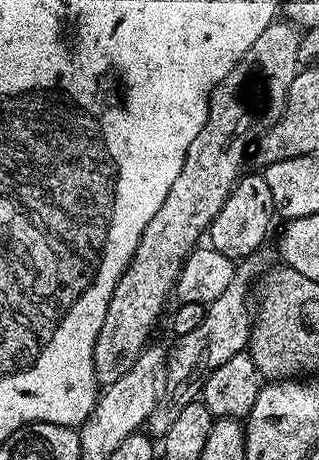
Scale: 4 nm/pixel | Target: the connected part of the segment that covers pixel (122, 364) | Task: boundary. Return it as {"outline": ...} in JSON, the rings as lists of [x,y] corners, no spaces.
{"outline":[[[276,22],[269,25],[261,34],[261,38],[257,38],[257,42],[249,46],[245,58],[241,58],[241,62],[237,62],[237,66],[233,66],[231,73],[213,90],[205,126],[201,126],[201,134],[193,138],[193,146],[189,146],[185,154],[181,174],[177,174],[173,187],[169,189],[169,195],[165,197],[165,202],[161,202],[161,210],[157,210],[153,218],[149,218],[149,226],[145,226],[137,250],[129,266],[121,274],[113,290],[113,298],[109,298],[109,310],[105,310],[105,322],[101,322],[101,334],[97,334],[97,342],[93,346],[95,378],[100,385],[112,384],[117,382],[117,378],[129,374],[129,366],[133,366],[133,362],[137,362],[144,348],[148,347],[152,339],[151,331],[154,330],[155,323],[158,322],[159,315],[167,304],[167,299],[172,299],[179,271],[187,261],[188,254],[202,241],[199,239],[202,236],[204,239],[211,223],[217,218],[221,206],[225,206],[225,198],[229,198],[233,186],[244,171],[243,159],[246,158],[247,151],[249,156],[253,145],[281,118],[287,95],[293,86],[293,78],[301,70],[298,51],[301,49],[302,40],[300,29],[290,22]]]}

